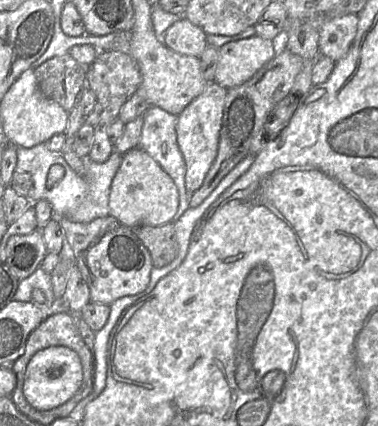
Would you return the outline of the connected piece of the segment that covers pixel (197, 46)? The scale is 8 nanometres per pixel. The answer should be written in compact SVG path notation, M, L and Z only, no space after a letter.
M182 16L164 33L163 42L172 51L200 58L207 46L207 34Z

